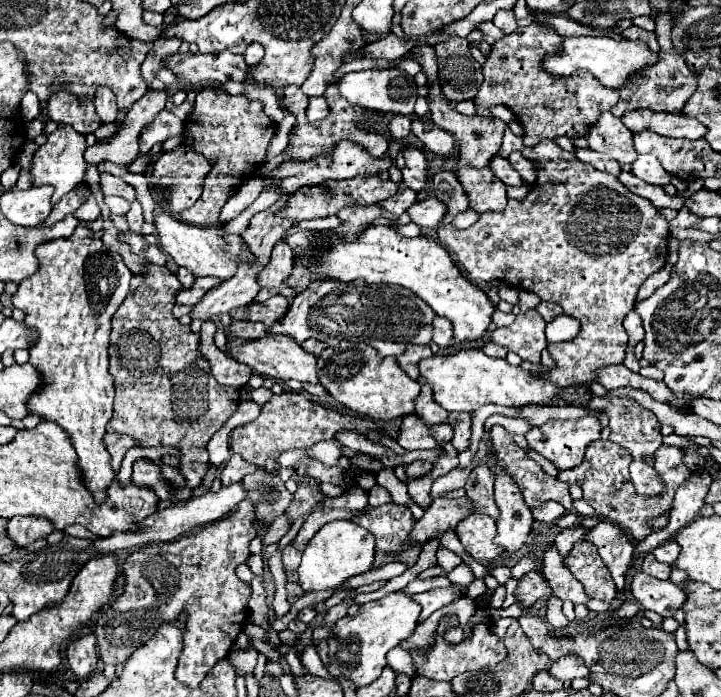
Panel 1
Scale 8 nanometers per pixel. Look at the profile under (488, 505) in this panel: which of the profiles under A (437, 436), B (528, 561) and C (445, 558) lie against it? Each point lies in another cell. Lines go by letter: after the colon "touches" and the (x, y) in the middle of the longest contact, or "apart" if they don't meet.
A: apart
B: apart
C: apart

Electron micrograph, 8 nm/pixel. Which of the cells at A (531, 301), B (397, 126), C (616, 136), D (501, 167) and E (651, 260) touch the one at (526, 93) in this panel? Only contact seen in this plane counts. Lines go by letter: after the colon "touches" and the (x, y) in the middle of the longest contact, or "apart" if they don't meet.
A: apart
B: apart
C: touches (596, 121)
D: apart
E: touches (539, 142)

